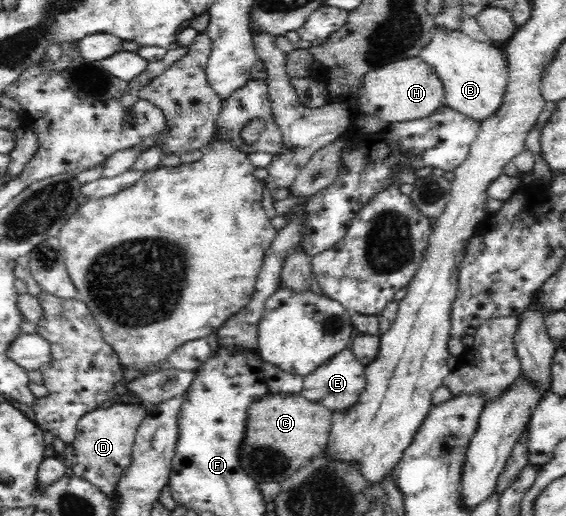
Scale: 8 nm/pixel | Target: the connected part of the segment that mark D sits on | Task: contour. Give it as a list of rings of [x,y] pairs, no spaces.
[[[144,402],[140,404],[115,403],[104,409],[84,414],[77,423],[74,437],[74,455],[71,468],[74,476],[84,479],[105,494],[112,495],[132,461],[136,429],[148,415]]]

